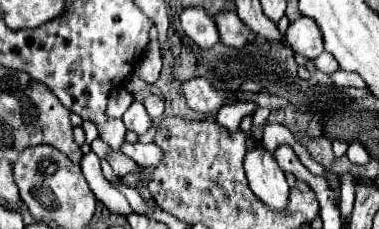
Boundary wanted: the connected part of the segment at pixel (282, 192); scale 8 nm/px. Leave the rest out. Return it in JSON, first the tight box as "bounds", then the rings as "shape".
{"bounds":[244,139,290,211],"shape":[[[256,139],[254,147],[248,149],[244,157],[244,171],[256,197],[262,199],[272,211],[284,211],[290,187],[284,179],[284,171],[274,159],[274,153],[262,147],[260,139]]]}

